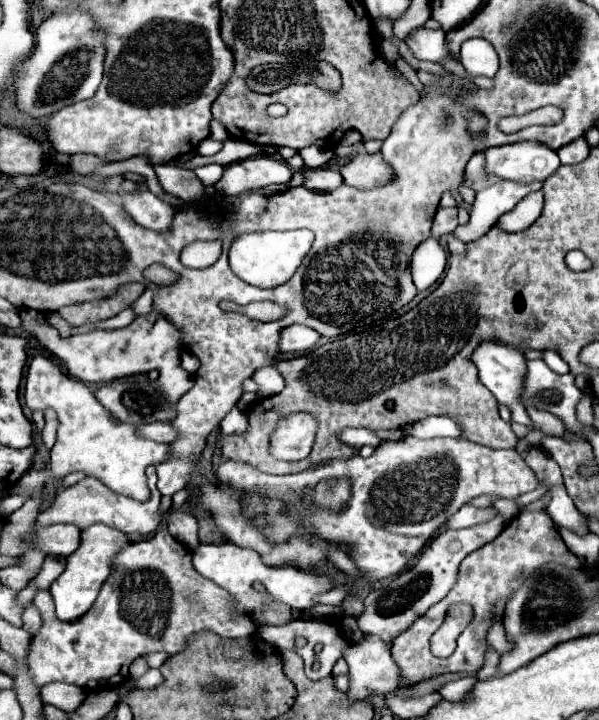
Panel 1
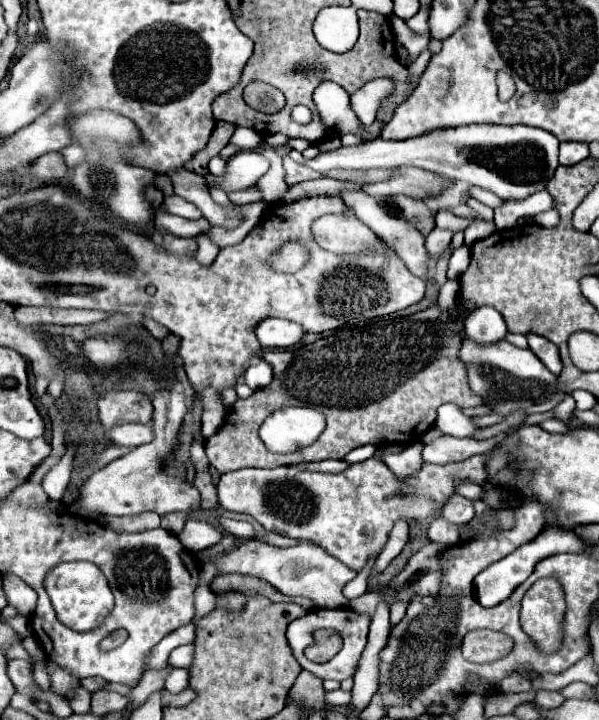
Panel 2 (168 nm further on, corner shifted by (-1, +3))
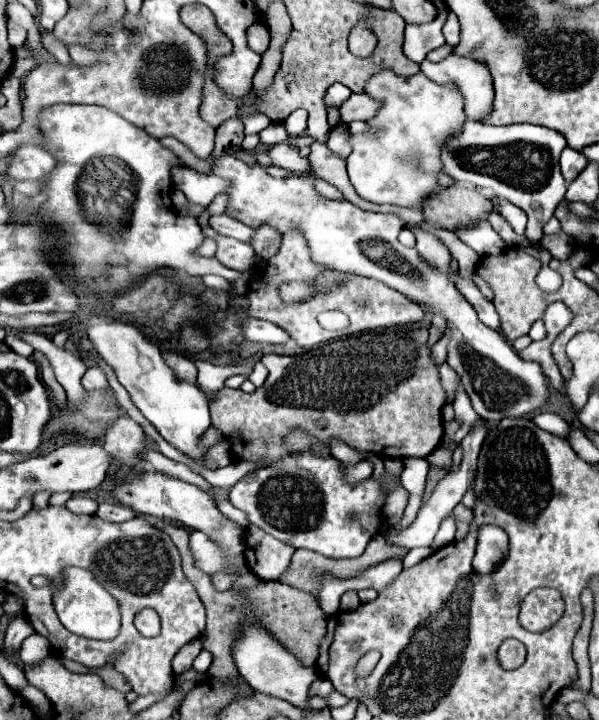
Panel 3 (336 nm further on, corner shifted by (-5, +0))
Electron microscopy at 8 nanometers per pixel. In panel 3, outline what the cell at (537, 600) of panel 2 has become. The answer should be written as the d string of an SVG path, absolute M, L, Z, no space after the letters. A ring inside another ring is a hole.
M539 588L529 592L521 604L519 622L529 632L541 632L553 626L563 614L561 594L553 588Z

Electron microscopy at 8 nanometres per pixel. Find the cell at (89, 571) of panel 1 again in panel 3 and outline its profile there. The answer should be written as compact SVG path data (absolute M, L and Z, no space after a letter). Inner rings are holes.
M65 568L65 586L55 592L55 610L61 624L79 636L95 638L95 640L111 640L119 632L121 616L119 604L115 598L93 578L89 570L83 568Z

